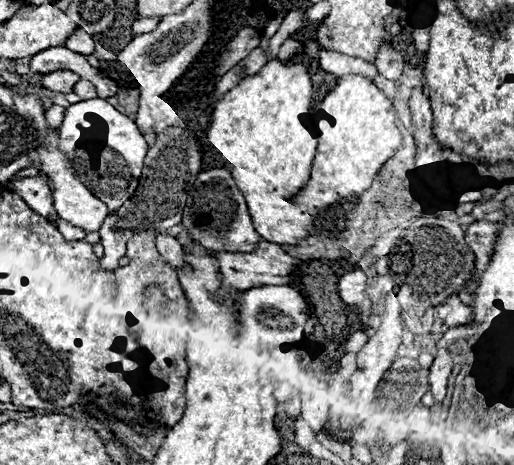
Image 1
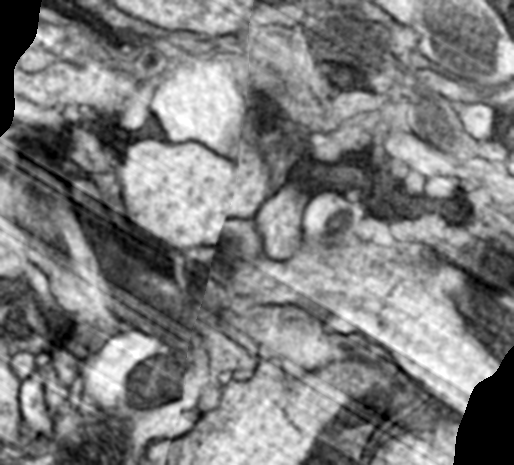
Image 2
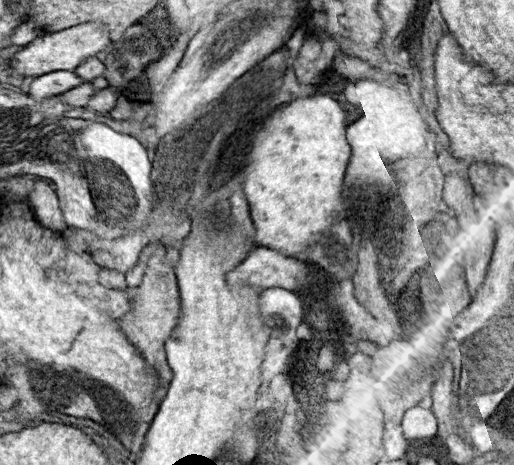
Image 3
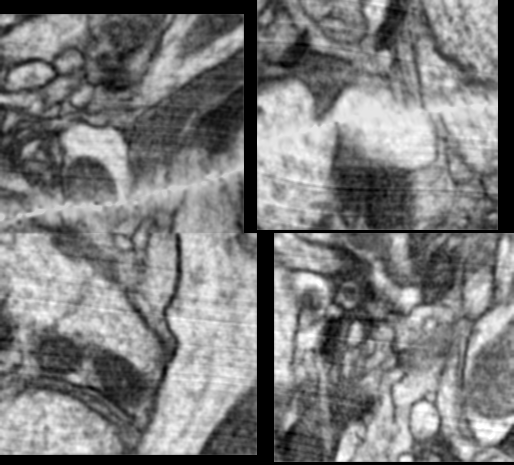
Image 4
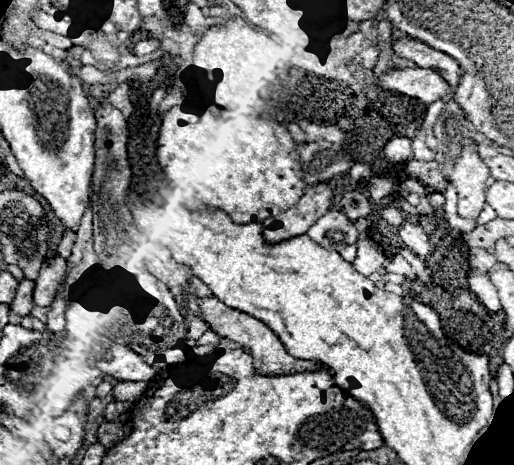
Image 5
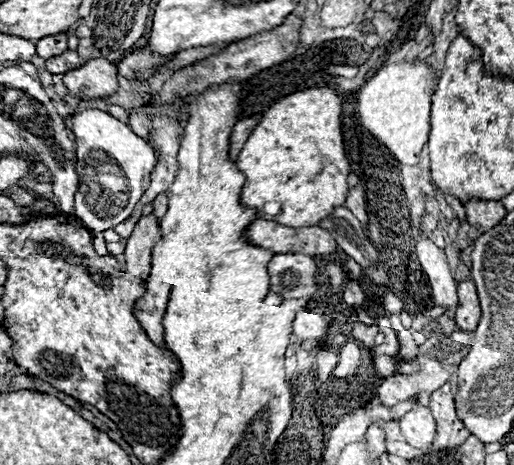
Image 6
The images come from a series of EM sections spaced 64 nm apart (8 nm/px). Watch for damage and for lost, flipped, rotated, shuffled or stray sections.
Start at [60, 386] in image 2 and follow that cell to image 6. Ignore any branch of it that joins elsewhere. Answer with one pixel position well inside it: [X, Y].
[70, 60]

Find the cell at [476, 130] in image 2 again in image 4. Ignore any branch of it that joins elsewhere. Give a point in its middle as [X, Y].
[425, 420]

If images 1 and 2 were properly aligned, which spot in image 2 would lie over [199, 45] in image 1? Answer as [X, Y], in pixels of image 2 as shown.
[72, 234]

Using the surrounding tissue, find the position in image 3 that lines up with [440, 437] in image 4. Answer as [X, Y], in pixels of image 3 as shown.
[437, 442]

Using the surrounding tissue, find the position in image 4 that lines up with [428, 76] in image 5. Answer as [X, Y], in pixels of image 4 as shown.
[487, 281]

